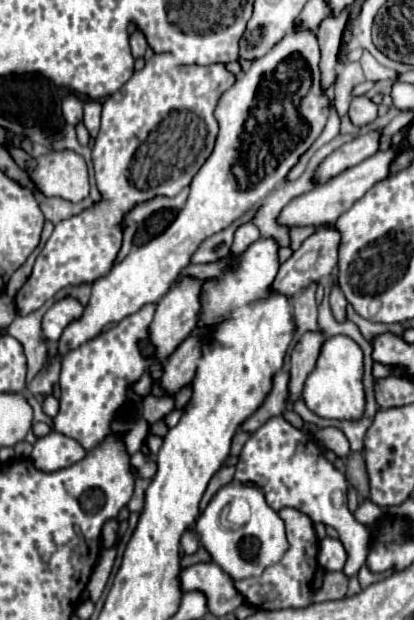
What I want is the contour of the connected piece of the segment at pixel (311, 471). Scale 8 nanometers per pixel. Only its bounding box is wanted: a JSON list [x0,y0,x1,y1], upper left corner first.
[234,416,370,576]

